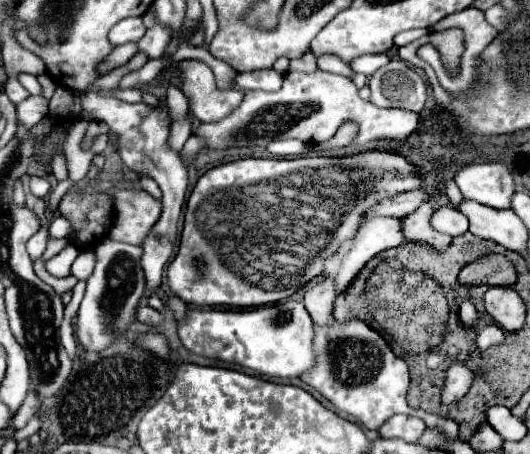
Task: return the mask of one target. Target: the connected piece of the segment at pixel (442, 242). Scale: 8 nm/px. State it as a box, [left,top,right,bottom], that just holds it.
[403,204,451,250]

